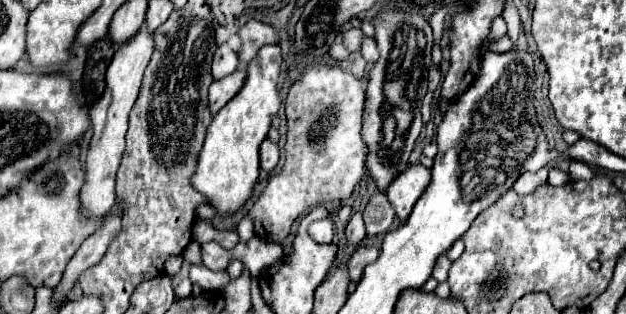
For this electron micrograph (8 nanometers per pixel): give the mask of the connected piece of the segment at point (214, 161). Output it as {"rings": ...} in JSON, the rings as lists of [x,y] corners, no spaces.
{"rings":[[[277,44],[263,46],[259,54],[249,62],[247,66],[247,82],[241,88],[241,94],[237,94],[231,102],[227,102],[225,108],[221,108],[213,122],[207,128],[207,138],[203,142],[203,148],[197,158],[197,168],[191,176],[191,182],[199,194],[207,198],[207,204],[221,216],[231,216],[237,210],[243,208],[243,204],[249,200],[253,194],[253,188],[259,178],[259,146],[265,140],[269,128],[271,128],[271,116],[279,112],[281,98],[277,92],[277,78],[279,78],[279,66],[281,66],[281,50]]]}

